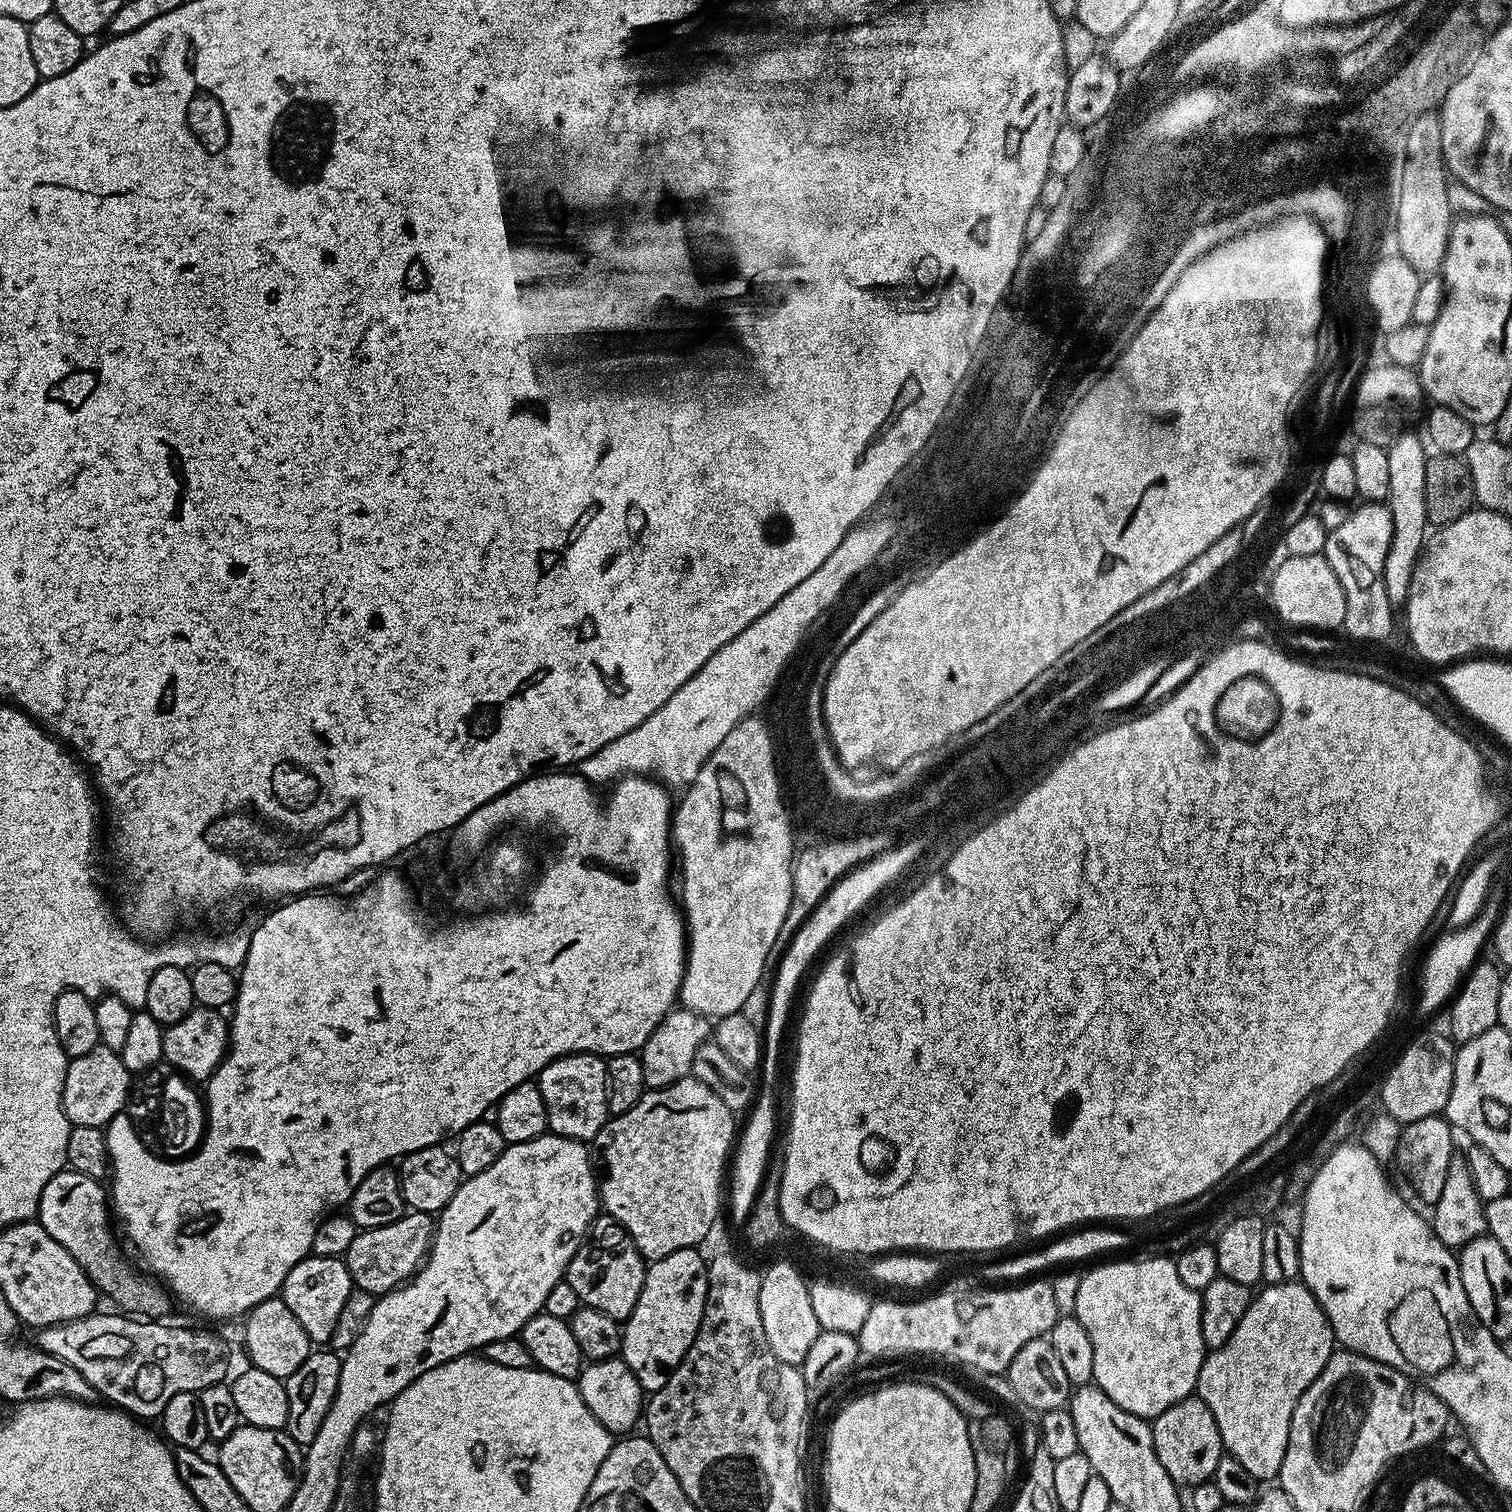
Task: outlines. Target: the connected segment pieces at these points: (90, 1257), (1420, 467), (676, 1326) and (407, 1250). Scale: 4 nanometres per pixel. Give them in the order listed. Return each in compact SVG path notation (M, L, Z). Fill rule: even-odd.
M65 1170L54 1174L50 1182L46 1182L46 1190L42 1190L40 1195L40 1211L38 1213L38 1223L70 1253L80 1267L87 1272L93 1284L101 1293L104 1292L117 1304L117 1309L123 1310L128 1314L135 1314L140 1318L164 1318L168 1311L171 1310L174 1300L166 1291L163 1283L157 1282L151 1275L143 1274L139 1276L134 1269L128 1265L126 1257L120 1253L120 1244L116 1241L116 1236L112 1233L113 1217L110 1215L110 1196L106 1191L105 1185L100 1180L86 1178L86 1174L78 1174L71 1170Z
M1404 432L1387 445L1390 458L1390 490L1386 501L1392 511L1392 541L1384 563L1384 585L1386 598L1393 609L1403 609L1408 602L1408 591L1412 581L1412 571L1420 559L1421 551L1426 543L1424 528L1429 527L1426 518L1426 444L1412 432Z
M696 1248L674 1250L666 1258L647 1265L642 1294L634 1302L634 1310L622 1324L620 1356L634 1370L634 1378L651 1394L666 1386L666 1378L682 1362L686 1350L698 1334L708 1293L708 1266Z
M409 1211L392 1224L357 1231L354 1242L350 1242L350 1250L346 1250L342 1257L345 1266L350 1270L353 1285L373 1294L383 1294L407 1284L420 1271L420 1266L424 1263L429 1248L432 1247L433 1231L433 1217L426 1212L413 1211Z

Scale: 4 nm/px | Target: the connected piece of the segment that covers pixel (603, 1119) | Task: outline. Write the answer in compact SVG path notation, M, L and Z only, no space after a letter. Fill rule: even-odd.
M576 1052L572 1056L560 1056L552 1060L538 1077L542 1102L546 1102L548 1132L553 1136L565 1136L581 1142L595 1141L596 1135L604 1129L610 1119L608 1111L608 1066L603 1056L593 1056L590 1052Z

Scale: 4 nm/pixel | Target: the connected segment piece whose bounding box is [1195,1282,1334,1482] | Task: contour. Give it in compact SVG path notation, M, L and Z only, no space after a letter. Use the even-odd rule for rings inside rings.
M1303 1283L1269 1284L1259 1291L1253 1295L1246 1314L1242 1314L1242 1322L1234 1326L1234 1334L1230 1334L1225 1344L1205 1355L1195 1395L1206 1402L1210 1414L1214 1414L1224 1452L1238 1458L1238 1462L1242 1462L1242 1466L1254 1474L1256 1481L1272 1482L1279 1477L1282 1458L1286 1458L1290 1422L1296 1403L1332 1356L1334 1337L1322 1306Z

